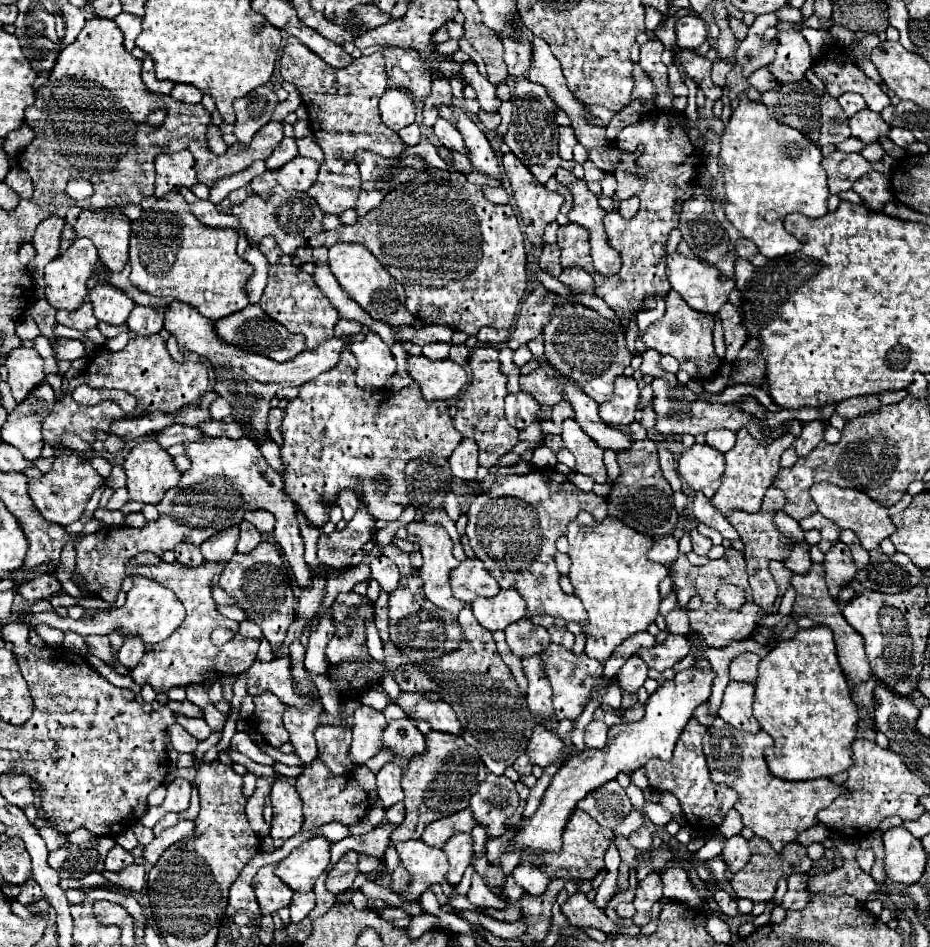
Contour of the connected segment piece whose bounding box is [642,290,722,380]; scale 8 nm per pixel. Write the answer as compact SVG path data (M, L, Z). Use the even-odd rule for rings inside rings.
M670 290L668 296L666 296L666 314L664 314L664 318L650 324L648 330L646 330L646 336L642 336L642 340L646 342L648 348L658 350L660 354L672 354L678 360L680 368L690 374L690 378L694 378L694 380L712 380L718 374L718 368L720 368L718 364L722 364L722 360L714 352L712 324L714 324L714 318L710 314L692 310L682 300L682 296L678 296L674 290Z

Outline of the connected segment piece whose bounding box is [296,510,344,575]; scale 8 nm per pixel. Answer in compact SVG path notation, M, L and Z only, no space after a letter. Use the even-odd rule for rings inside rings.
M296 510L296 514L298 514L302 538L304 538L304 542L306 542L306 564L312 566L312 568L326 570L330 575L340 575L343 573L343 570L330 570L330 568L322 568L322 566L318 564L318 560L316 560L316 542L318 542L318 538L320 538L320 530L318 530L316 526L312 526L300 510Z

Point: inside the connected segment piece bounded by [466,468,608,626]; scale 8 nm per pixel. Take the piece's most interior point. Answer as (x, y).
(513, 528)

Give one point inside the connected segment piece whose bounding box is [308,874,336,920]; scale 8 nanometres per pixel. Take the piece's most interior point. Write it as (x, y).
(325, 900)

